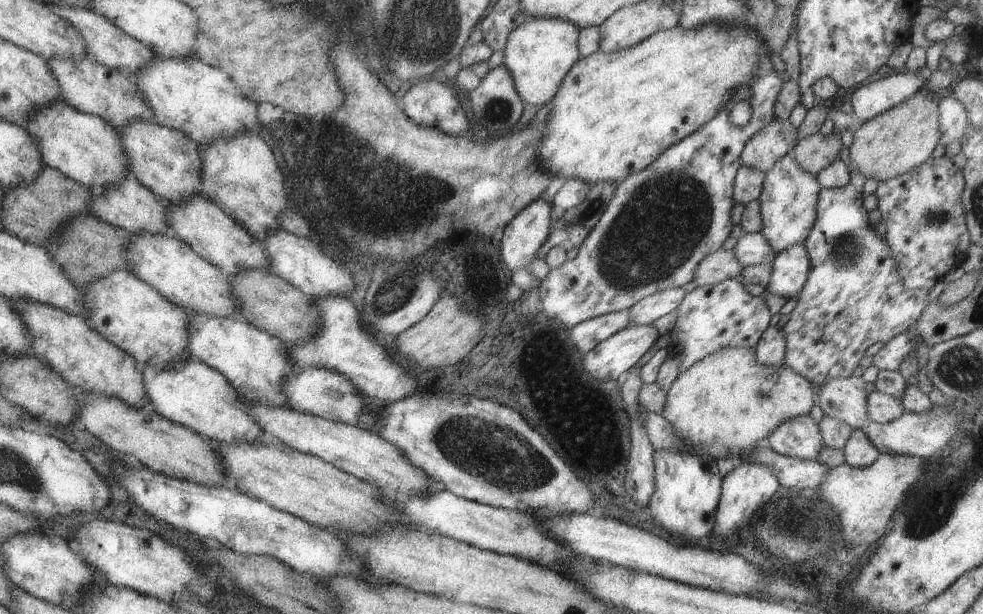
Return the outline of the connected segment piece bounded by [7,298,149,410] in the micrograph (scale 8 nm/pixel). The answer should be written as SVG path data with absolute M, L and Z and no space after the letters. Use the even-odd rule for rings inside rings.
M23 298L7 302L13 306L13 312L27 328L33 356L37 356L47 368L57 372L65 382L75 388L81 388L83 392L101 392L107 396L117 396L119 400L139 410L149 406L143 388L143 374L135 358L105 340L99 332L91 330L85 324L83 316L73 316L61 308Z

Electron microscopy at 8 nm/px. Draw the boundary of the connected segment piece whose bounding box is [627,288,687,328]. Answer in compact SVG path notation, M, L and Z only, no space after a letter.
M673 288L673 290L655 292L655 294L639 300L637 304L633 304L629 308L629 324L627 324L627 328L651 326L653 320L677 310L681 300L685 298L685 294L687 292L683 288Z

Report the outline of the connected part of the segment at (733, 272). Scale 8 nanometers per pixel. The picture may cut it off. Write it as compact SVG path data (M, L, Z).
M717 250L709 256L705 256L695 274L693 274L693 284L695 288L703 288L703 286L715 286L719 282L725 280L735 280L741 274L741 264L735 260L733 250Z

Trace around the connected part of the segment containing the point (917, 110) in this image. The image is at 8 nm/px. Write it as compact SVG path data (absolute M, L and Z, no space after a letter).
M919 90L915 96L891 108L869 122L863 122L853 132L853 144L849 146L849 162L853 170L863 174L867 180L887 182L899 174L907 174L909 170L921 166L925 160L933 156L935 146L939 144L939 98L929 98Z

